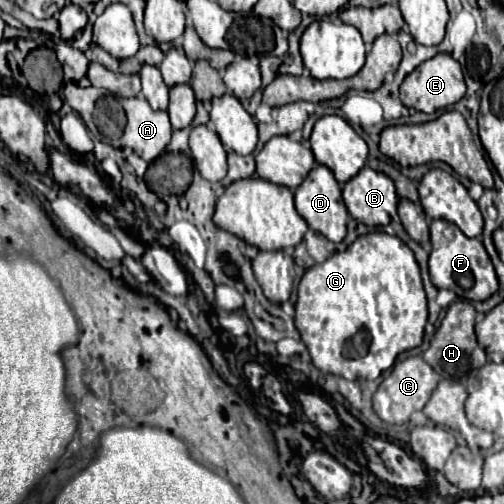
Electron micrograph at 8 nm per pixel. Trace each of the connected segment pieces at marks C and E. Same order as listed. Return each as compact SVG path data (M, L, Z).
M421 356L405 358L403 362L397 362L393 366L391 374L379 384L377 392L373 394L375 414L387 424L405 424L409 422L409 416L415 410L421 410L427 404L437 384L439 384L439 374Z
M439 54L415 68L411 74L405 76L401 88L399 88L399 98L407 108L415 108L419 112L435 112L441 108L447 108L455 102L459 102L466 93L466 84L464 80L461 64L453 60L449 54Z

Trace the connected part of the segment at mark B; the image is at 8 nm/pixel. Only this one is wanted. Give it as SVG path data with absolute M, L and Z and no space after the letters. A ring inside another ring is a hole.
M363 166L343 186L349 214L367 226L387 226L397 218L397 192L389 176Z

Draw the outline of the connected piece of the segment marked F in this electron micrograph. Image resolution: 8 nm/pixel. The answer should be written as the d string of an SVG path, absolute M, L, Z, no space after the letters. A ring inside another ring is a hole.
M433 220L429 230L431 230L431 246L433 246L429 254L431 282L437 288L453 290L457 296L471 302L487 300L499 288L499 284L483 242L477 238L467 238L459 228L455 228L455 224L447 220Z

